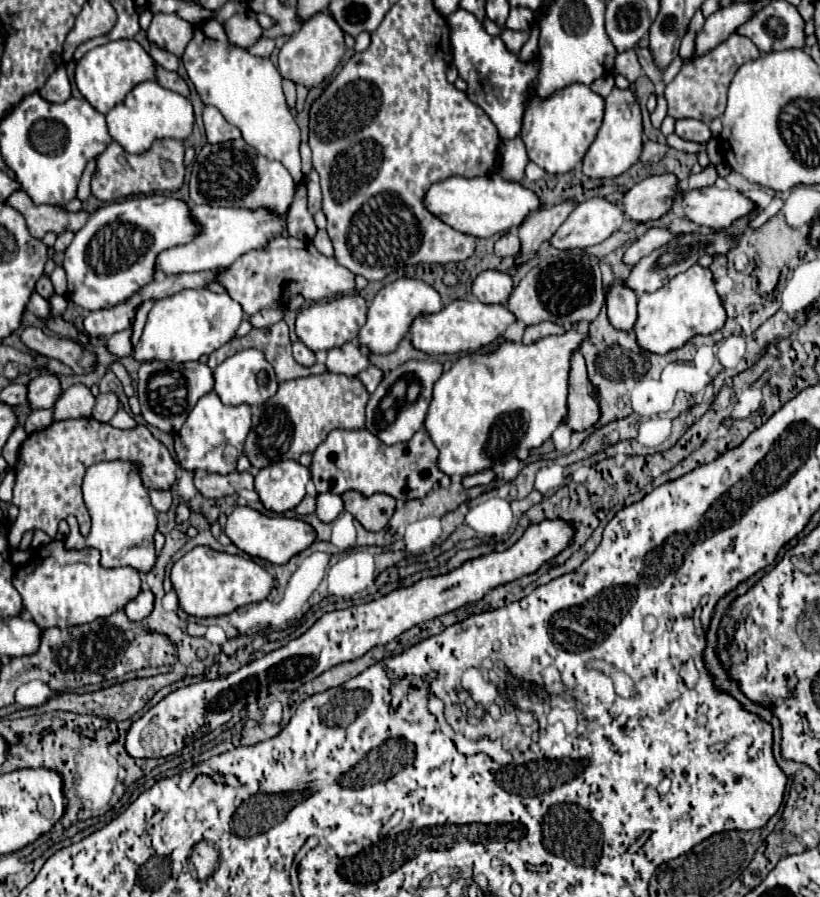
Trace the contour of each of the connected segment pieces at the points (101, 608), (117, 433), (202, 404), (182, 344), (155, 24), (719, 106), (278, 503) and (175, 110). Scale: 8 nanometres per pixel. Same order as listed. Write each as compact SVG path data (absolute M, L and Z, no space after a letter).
M57 540L45 548L37 548L29 562L13 574L13 586L21 594L23 606L41 628L69 628L111 616L139 594L139 584L137 570L129 566L103 568L95 548L65 550L63 542Z
M93 418L53 422L47 428L29 434L27 440L21 444L19 460L15 464L17 484L11 500L11 504L19 508L19 516L9 532L11 548L19 548L21 536L27 530L43 530L51 538L55 538L57 524L69 514L77 518L79 532L87 536L91 520L83 504L81 482L85 470L101 460L133 462L147 490L169 490L177 480L175 460L171 458L169 450L157 438L153 438L153 434L145 426L139 426L135 430L119 430L111 424L101 424Z
M209 392L197 402L183 428L175 434L177 462L183 470L189 472L205 470L211 474L229 474L237 468L237 460L243 454L243 444L249 430L251 408L247 404L225 406L215 392Z
M207 288L201 290L181 290L165 300L157 300L151 308L143 336L135 346L133 358L137 362L151 360L175 360L189 362L199 360L201 356L209 356L217 348L225 346L235 338L235 332L243 320L243 308L229 294L215 294Z
M157 12L153 14L147 36L149 36L149 42L181 58L189 40L193 38L193 24L189 24L187 20L181 20L181 16Z
M731 34L725 42L721 42L717 48L707 52L705 56L695 56L691 60L685 60L675 80L665 88L665 100L669 106L669 116L679 118L695 118L701 122L711 122L713 118L721 116L727 102L727 88L735 72L741 64L757 60L761 54L757 46L741 34Z
M285 460L263 468L255 476L255 490L267 510L283 514L293 510L305 498L305 486L309 480L309 468L295 460Z
M153 80L137 84L121 104L107 112L107 128L111 138L119 142L129 154L147 152L153 146L153 142L161 138L187 140L193 132L193 126L195 116L191 102L185 96L171 92Z

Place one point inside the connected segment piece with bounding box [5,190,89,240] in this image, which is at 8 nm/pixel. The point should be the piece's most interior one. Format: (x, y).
(46, 218)

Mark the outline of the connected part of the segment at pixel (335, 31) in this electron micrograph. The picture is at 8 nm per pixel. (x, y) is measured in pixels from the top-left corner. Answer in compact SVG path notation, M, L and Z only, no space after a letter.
M319 12L313 18L309 18L299 32L295 32L285 46L279 52L279 74L283 78L293 80L295 84L301 82L307 88L319 86L341 62L345 54L345 42L343 42L343 32L339 24L329 16L329 12Z

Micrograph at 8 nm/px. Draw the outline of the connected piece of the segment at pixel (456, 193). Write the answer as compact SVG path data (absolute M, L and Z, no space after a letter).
M491 174L481 178L453 176L437 182L429 188L425 196L425 206L451 228L477 238L489 238L493 234L521 226L521 222L531 212L541 208L541 200L533 190L525 188L523 184L503 180L499 174Z

